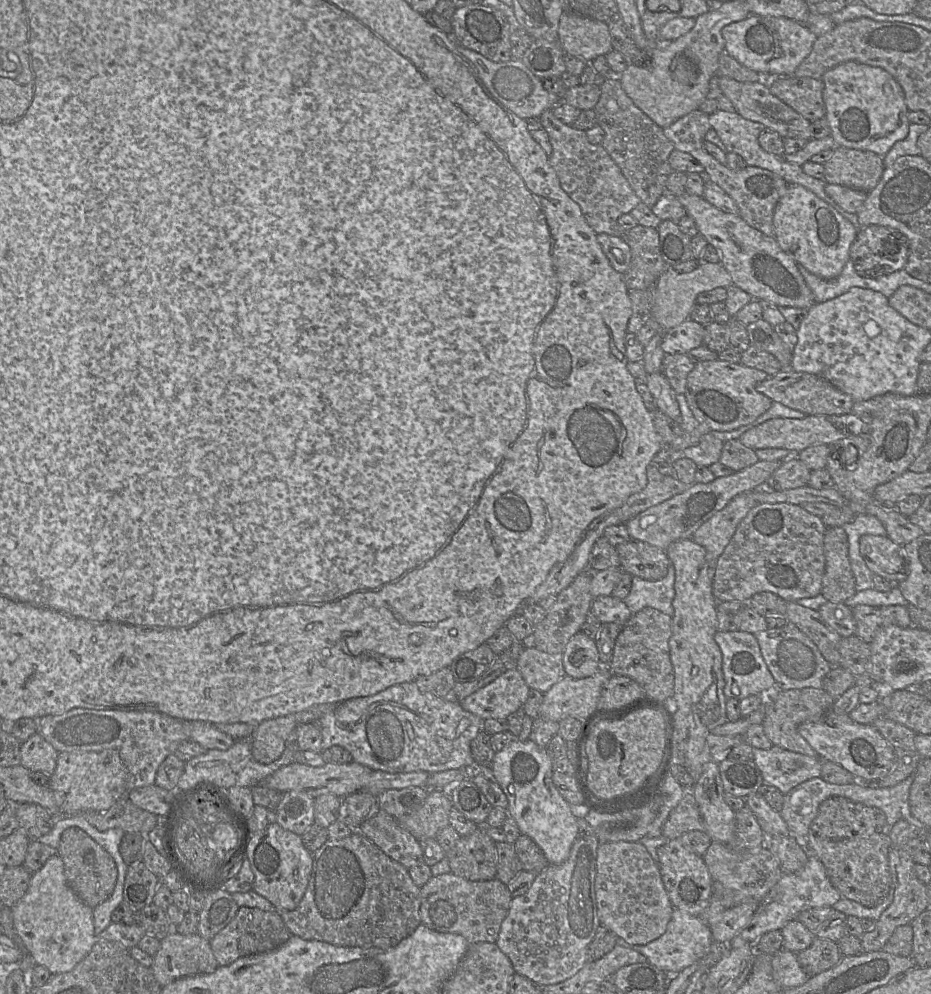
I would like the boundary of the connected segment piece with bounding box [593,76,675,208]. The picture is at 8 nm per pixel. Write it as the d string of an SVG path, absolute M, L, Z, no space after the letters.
M607 77L600 86L601 95L593 108L597 124L604 131L601 146L614 160L641 202L652 208L666 192L666 181L674 171L669 156L675 149L651 118L641 111L626 94L619 77Z

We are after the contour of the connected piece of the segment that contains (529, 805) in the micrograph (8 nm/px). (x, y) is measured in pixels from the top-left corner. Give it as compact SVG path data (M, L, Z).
M516 738L495 753L490 767L508 799L507 812L516 821L521 834L529 836L541 848L550 865L565 862L578 833L577 817L573 814L571 805L553 784L553 761L547 755L546 749L539 747L530 739L521 741Z

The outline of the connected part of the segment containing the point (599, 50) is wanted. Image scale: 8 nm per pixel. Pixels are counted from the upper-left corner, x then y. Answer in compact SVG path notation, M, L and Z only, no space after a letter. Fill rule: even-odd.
M569 11L561 15L558 37L565 54L579 57L588 64L613 49L612 36L605 21Z

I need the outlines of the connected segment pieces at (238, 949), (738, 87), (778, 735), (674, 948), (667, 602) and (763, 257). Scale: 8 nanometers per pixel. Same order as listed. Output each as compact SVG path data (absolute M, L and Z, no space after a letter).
M240 907L236 916L210 941L218 966L227 966L240 957L269 952L282 946L291 937L278 910Z
M722 76L719 79L719 86L723 95L732 102L735 111L743 118L759 122L766 128L776 131L783 138L812 139L811 121L773 95L770 92L768 83L764 80L759 82L739 82L733 78Z
M822 688L776 690L763 702L765 703L765 717L762 722L764 733L774 746L810 757L819 757L797 729L802 723L818 721L826 711L832 709L835 700L836 698Z
M675 907L665 933L658 939L646 945L633 945L617 937L616 943L618 946L633 949L643 954L647 958L648 963L664 972L677 973L705 957L715 946L708 924L700 917L692 916Z
M671 563L666 576L661 580L647 581L633 576L631 590L623 601L632 614L639 612L645 607L651 607L673 617L674 582L675 568Z
M683 193L677 196L679 202L696 223L699 233L708 244L715 247L719 254L720 263L729 272L734 285L747 292L753 299L766 300L777 306L809 309L815 304L812 291L806 284L798 269L798 263L778 245L775 237L769 237L761 231L749 226L740 215L733 215L716 208L703 197Z

